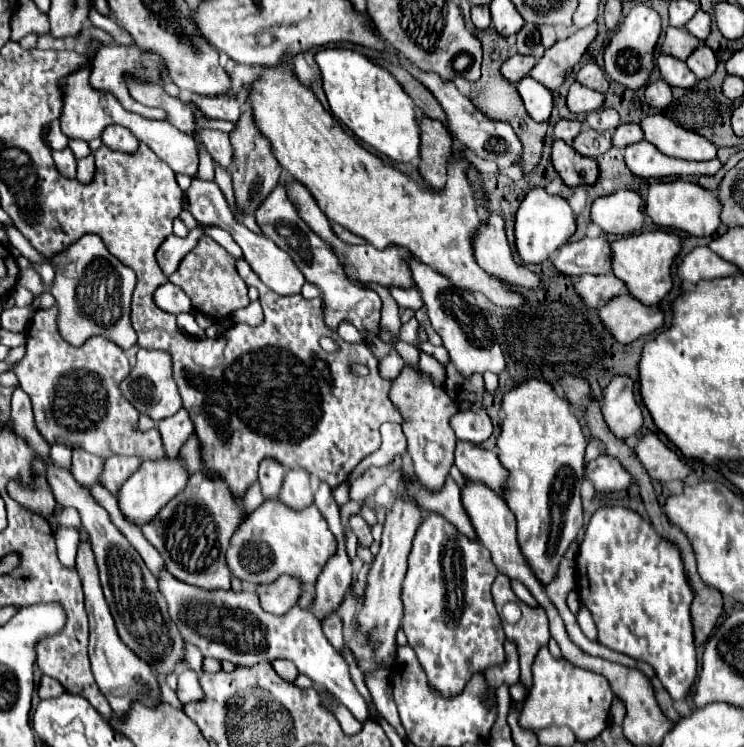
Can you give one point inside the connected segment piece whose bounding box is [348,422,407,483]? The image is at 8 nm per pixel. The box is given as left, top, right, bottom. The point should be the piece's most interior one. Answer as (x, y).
(394, 442)

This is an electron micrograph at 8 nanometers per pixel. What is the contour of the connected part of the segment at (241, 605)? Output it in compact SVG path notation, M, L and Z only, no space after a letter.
M161 568L157 582L161 596L167 600L169 618L177 624L183 640L195 644L203 656L217 658L219 662L229 660L235 666L253 666L263 660L273 662L277 658L291 660L301 674L315 682L315 686L325 686L333 692L359 722L369 718L367 702L357 692L349 676L347 662L329 644L329 640L325 640L321 622L313 612L293 606L287 614L275 616L261 608L255 590L205 590L177 580L165 568Z

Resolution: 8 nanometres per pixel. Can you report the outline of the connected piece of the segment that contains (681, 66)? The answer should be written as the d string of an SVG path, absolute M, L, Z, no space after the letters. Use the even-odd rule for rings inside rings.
M659 54L655 60L659 72L663 74L665 82L671 86L679 86L679 88L693 88L697 82L697 76L687 68L687 64L683 60L677 60L669 54Z

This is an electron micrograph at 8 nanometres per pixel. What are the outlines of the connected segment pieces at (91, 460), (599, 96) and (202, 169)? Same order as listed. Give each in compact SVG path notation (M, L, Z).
M73 450L71 474L79 484L91 486L91 484L99 482L101 474L103 474L103 464L105 464L105 460L101 460L101 456L81 452L81 450Z
M573 82L567 94L567 106L573 114L587 114L593 110L599 110L605 102L605 94L591 90L579 82Z
M199 144L199 150L201 150L201 162L199 162L199 172L195 178L201 178L201 180L213 180L215 176L215 162L213 158L207 154L207 150Z

